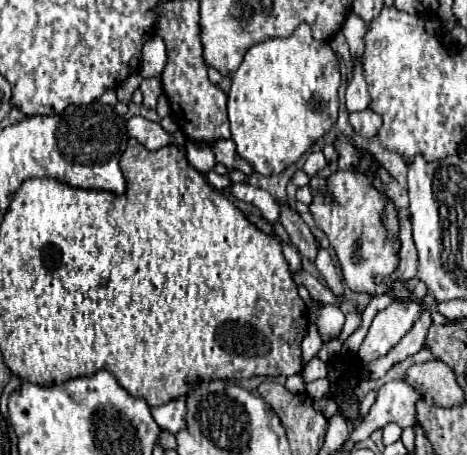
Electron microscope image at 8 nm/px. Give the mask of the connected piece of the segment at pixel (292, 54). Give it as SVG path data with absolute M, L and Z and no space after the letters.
M300 24L288 38L268 38L266 42L252 46L240 68L232 74L232 88L228 92L230 132L238 154L262 176L280 174L290 164L298 162L300 156L336 124L338 86L340 70L336 54L328 42L312 38L308 24Z

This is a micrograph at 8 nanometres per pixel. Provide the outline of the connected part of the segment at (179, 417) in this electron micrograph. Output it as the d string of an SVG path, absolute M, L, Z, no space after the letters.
M176 398L164 406L152 408L152 418L162 430L168 430L172 434L184 430L184 398Z

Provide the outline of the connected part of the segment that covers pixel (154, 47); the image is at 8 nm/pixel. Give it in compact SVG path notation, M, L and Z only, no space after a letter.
M154 34L152 38L146 40L144 50L142 50L142 68L140 74L142 78L150 78L150 76L160 76L162 70L166 66L166 48L164 48L164 40Z

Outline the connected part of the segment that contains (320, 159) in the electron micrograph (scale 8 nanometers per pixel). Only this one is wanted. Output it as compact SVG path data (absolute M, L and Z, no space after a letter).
M322 151L312 152L306 162L303 165L303 170L308 174L308 176L314 176L318 171L325 168L328 164Z

